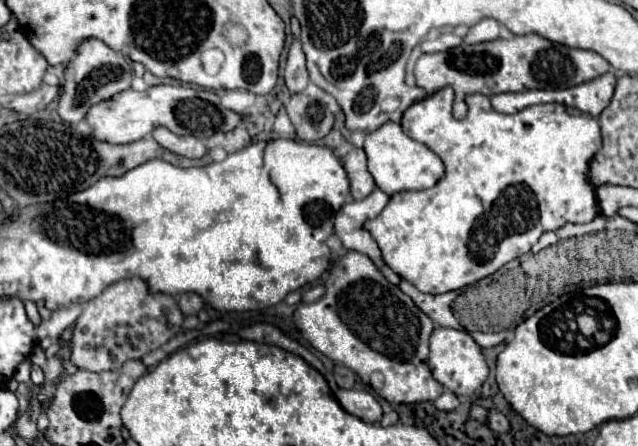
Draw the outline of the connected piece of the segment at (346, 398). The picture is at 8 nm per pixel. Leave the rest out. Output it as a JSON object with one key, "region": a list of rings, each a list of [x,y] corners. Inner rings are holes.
{"region":[[[339,390],[335,396],[349,414],[361,418],[363,422],[379,422],[383,416],[381,404],[365,390]]]}

